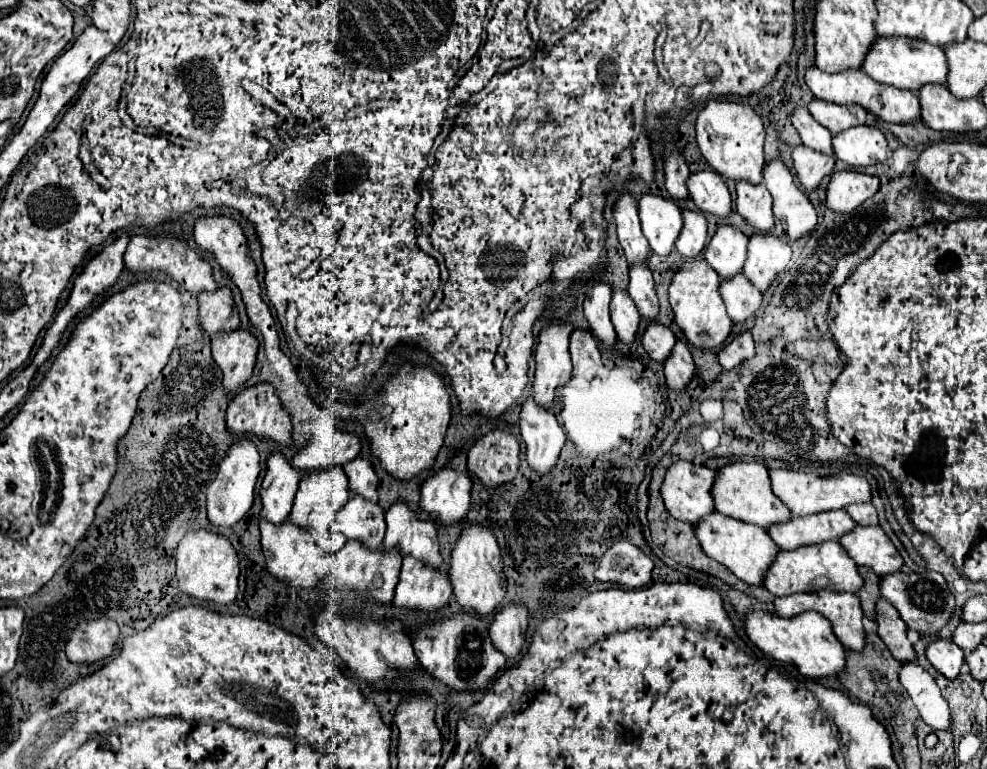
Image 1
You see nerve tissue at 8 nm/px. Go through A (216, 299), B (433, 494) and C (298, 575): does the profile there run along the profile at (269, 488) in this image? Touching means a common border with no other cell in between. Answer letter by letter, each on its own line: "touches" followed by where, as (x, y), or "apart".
A: apart
B: apart
C: touches (272, 521)

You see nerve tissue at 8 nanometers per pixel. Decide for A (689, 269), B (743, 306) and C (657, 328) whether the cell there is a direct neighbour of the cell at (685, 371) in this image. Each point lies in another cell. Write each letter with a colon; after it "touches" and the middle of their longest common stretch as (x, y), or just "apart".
A: touches (686, 340)
B: apart
C: touches (671, 349)

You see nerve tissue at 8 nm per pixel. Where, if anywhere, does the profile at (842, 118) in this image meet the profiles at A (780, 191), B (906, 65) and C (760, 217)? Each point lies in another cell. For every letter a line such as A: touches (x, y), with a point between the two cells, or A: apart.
A: apart
B: apart
C: apart

